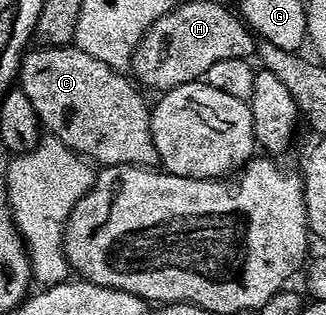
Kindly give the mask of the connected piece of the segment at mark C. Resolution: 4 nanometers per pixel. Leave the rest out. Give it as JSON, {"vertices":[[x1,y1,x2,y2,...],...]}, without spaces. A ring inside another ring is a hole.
{"vertices":[[36,45,25,50,24,58,20,60,18,90,26,93,26,97,30,97,30,105,34,105,34,113,38,113,41,128,51,138,62,141,62,145,69,147,76,155,100,167,134,165,155,168,160,158,158,149,154,149,154,137,150,129,152,120,150,103,140,96,141,88,128,75,127,77,106,61,90,57,90,53,75,45,66,47]]}

